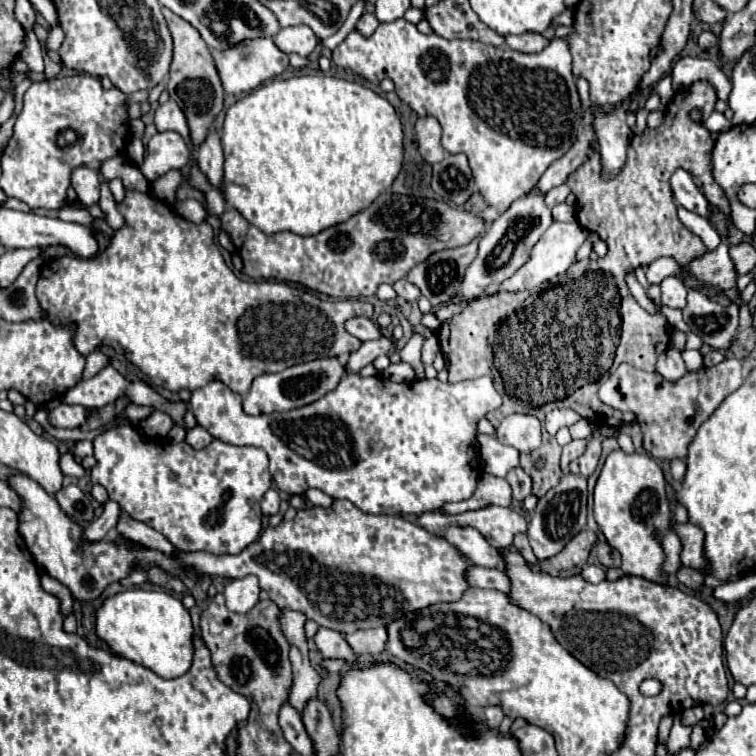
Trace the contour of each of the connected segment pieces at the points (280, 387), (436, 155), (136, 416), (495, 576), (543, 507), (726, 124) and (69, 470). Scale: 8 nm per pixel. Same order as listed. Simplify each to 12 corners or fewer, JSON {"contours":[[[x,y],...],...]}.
{"contours":[[[315,359],[253,379],[247,415],[289,411],[333,391],[343,361]],[[433,117],[415,125],[419,153],[427,163],[443,161],[441,125]],[[129,405],[123,417],[135,427],[153,413],[153,409]],[[471,567],[469,583],[509,595],[511,581],[503,571]],[[565,473],[531,513],[539,561],[585,529],[587,479]],[[713,111],[703,121],[709,133],[723,133],[731,127],[723,113]],[[71,453],[60,458],[64,475],[83,477],[87,471]]]}

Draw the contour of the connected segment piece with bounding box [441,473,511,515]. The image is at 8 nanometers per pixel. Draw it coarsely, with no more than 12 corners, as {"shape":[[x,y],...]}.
{"shape":[[481,475],[473,497],[441,511],[455,515],[485,505],[511,505],[511,487],[503,477]]}

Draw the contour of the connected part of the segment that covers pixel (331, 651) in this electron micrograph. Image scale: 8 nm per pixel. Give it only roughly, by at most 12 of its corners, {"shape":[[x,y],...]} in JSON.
{"shape":[[319,627],[313,637],[325,657],[343,657],[355,665],[357,657],[345,637]]}

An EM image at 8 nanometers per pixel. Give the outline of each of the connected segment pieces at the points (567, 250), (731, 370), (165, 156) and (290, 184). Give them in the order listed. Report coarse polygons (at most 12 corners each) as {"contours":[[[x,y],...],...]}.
{"contours":[[[555,221],[497,293],[533,289],[565,273],[589,237]],[[741,361],[675,383],[621,363],[599,399],[635,413],[643,449],[685,459],[699,425],[743,383]],[[173,131],[147,145],[141,173],[149,183],[189,165],[187,141]],[[271,81],[229,107],[223,195],[317,235],[387,191],[393,105]]]}

